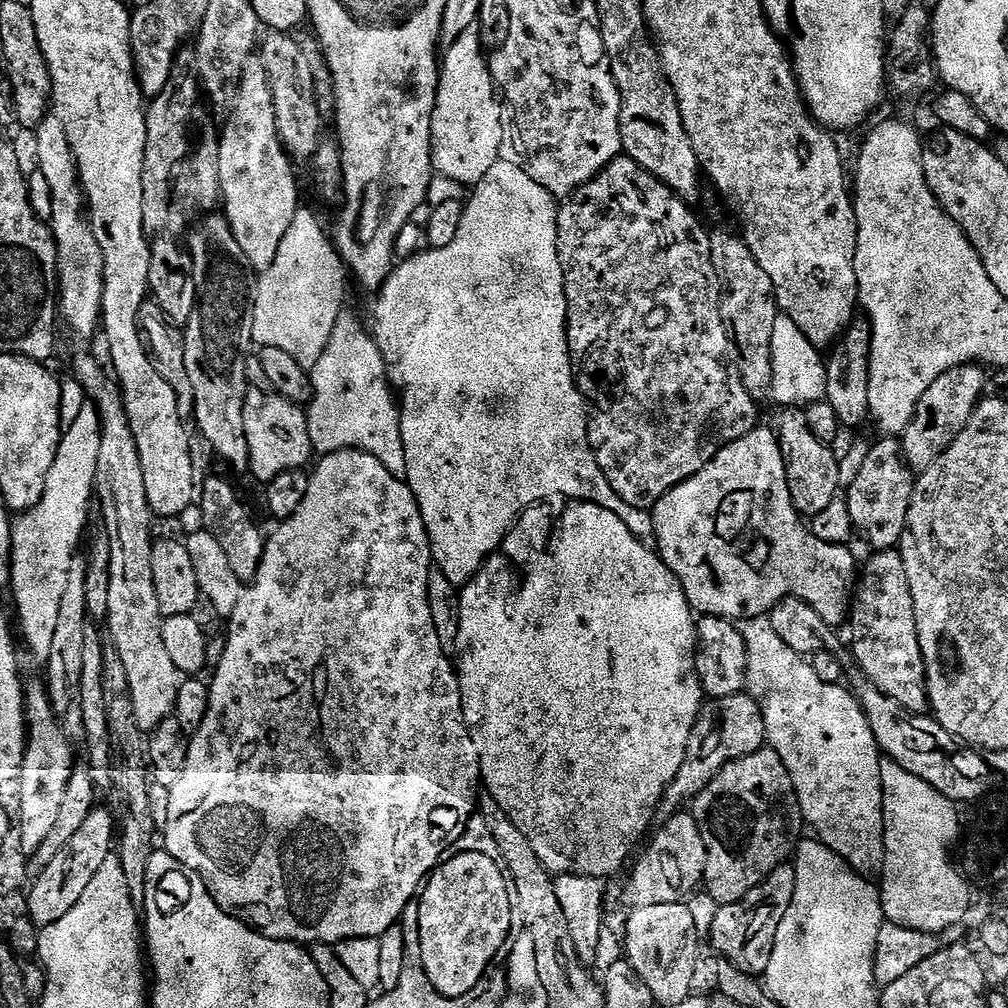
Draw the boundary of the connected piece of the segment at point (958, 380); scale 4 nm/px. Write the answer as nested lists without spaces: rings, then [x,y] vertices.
[[[979,363],[961,364],[960,367],[942,374],[922,395],[917,412],[902,435],[902,456],[913,469],[923,470],[949,448],[970,422],[974,410],[985,395],[984,387],[990,384],[989,373]]]

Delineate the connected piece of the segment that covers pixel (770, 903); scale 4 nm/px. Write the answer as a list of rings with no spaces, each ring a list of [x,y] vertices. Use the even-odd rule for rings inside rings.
[[[785,862],[779,864],[761,884],[754,886],[750,894],[733,904],[719,905],[712,920],[712,944],[720,958],[746,974],[763,977],[766,966],[770,966],[778,926],[782,926],[782,918],[786,918],[786,910],[790,910],[795,885],[796,869]]]

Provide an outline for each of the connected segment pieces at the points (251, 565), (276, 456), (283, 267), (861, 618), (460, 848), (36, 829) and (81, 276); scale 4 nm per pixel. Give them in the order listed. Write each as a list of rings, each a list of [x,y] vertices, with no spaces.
[[[212,476],[208,481],[201,483],[198,488],[198,508],[204,515],[207,531],[213,532],[222,546],[226,550],[226,559],[234,569],[234,574],[242,582],[252,581],[258,574],[264,545],[266,543],[265,533],[260,533],[258,525],[252,521],[252,516],[248,513],[246,505],[240,501],[240,496],[236,493],[236,488],[228,480],[223,480],[220,476]]]
[[[249,387],[244,403],[244,417],[251,475],[256,475],[261,482],[267,482],[278,474],[307,465],[312,448],[314,452],[314,432],[307,411],[301,405],[274,391],[261,388]]]
[[[302,206],[294,214],[294,222],[290,222],[290,230],[286,230],[286,238],[282,238],[282,246],[278,246],[278,258],[274,258],[274,262],[259,277],[256,290],[254,293],[254,326],[252,327],[252,339],[260,348],[277,348],[278,350],[286,350],[286,354],[294,354],[294,358],[299,364],[311,366],[318,362],[318,358],[322,358],[322,354],[326,350],[326,346],[330,342],[330,334],[334,330],[334,326],[338,322],[338,318],[342,314],[340,308],[344,304],[344,276],[346,280],[346,269],[343,260],[340,258],[339,252],[331,235],[324,233],[324,228],[320,225],[320,220],[314,213],[308,209],[308,206]]]
[[[880,550],[868,560],[868,565],[863,565],[858,576],[858,583],[854,589],[854,599],[850,604],[850,624],[860,628],[856,632],[856,641],[852,644],[852,652],[860,663],[860,668],[865,672],[867,679],[884,693],[889,693],[905,705],[913,706],[925,699],[926,681],[929,669],[924,669],[925,645],[920,639],[920,631],[916,625],[916,607],[914,598],[910,594],[910,578],[906,576],[906,566],[899,551]]]
[[[473,814],[468,819],[424,884],[426,890],[419,891],[424,895],[424,904],[416,906],[424,978],[430,988],[440,988],[442,994],[461,996],[467,1001],[482,984],[483,976],[497,963],[496,955],[505,951],[513,935],[514,893],[500,858],[498,842],[492,837],[484,816]]]
[[[43,679],[27,681],[24,684],[24,711],[26,713],[26,747],[24,759],[19,765],[21,772],[21,822],[18,825],[22,850],[31,854],[46,842],[46,834],[54,830],[62,798],[66,796],[66,786],[74,767],[72,744],[60,725],[61,717],[52,707],[48,697],[48,686]]]
[[[55,118],[43,120],[34,130],[36,136],[36,163],[47,179],[53,198],[53,216],[50,227],[56,239],[56,270],[58,273],[58,312],[72,327],[76,336],[97,335],[104,310],[104,259],[102,246],[94,238],[94,230],[86,211],[84,187],[80,184],[80,169],[66,138],[66,126]]]

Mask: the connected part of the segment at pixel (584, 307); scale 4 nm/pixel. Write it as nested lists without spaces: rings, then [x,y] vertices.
[[[621,154],[610,161],[594,179],[567,197],[556,213],[556,249],[564,271],[564,293],[568,303],[568,349],[572,352],[576,384],[591,408],[588,440],[610,486],[628,506],[634,508],[647,509],[655,506],[671,488],[698,474],[698,470],[705,468],[727,444],[742,438],[758,424],[758,401],[748,393],[742,382],[732,337],[728,335],[728,328],[722,318],[720,275],[714,270],[710,250],[712,237],[709,229],[704,229],[699,218],[688,208],[691,207],[669,190],[657,176],[647,172],[627,154]]]

